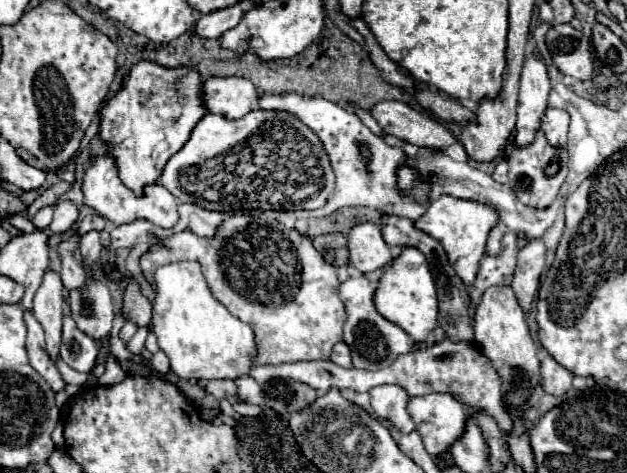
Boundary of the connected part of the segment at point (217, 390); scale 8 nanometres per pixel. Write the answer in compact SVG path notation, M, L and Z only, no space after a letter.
M199 382L201 388L205 388L209 394L213 394L217 400L233 396L237 402L243 402L237 398L237 384L235 382Z

